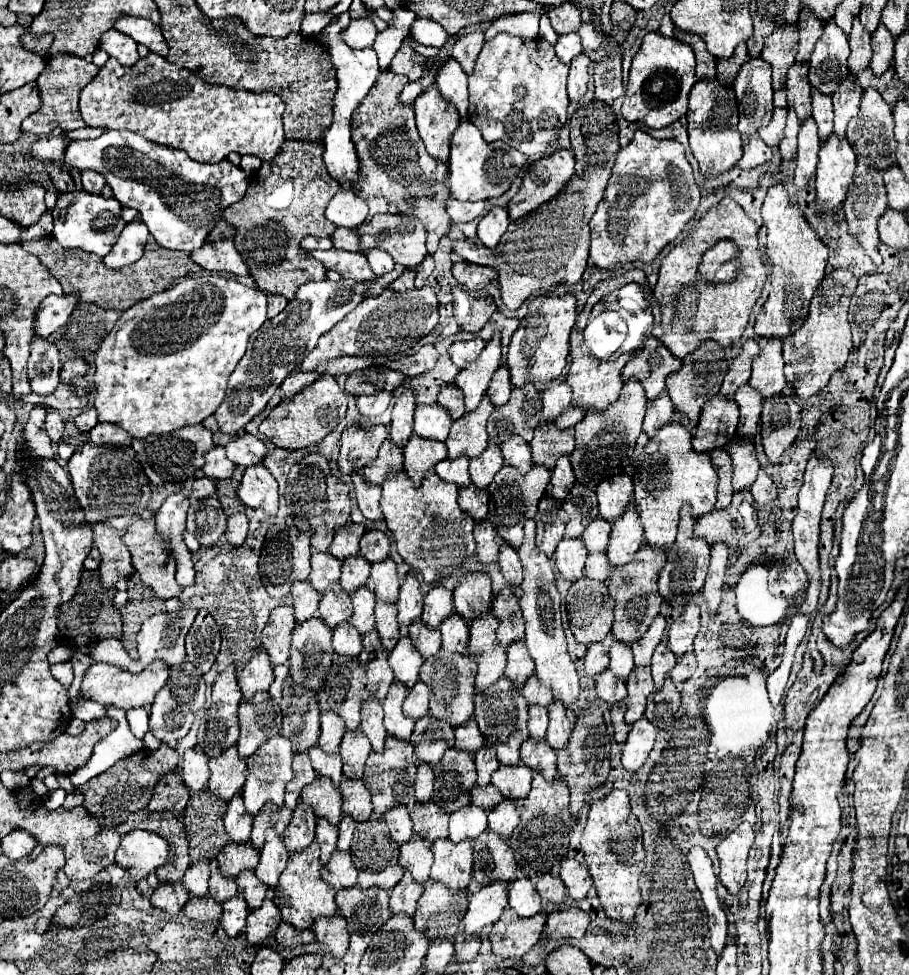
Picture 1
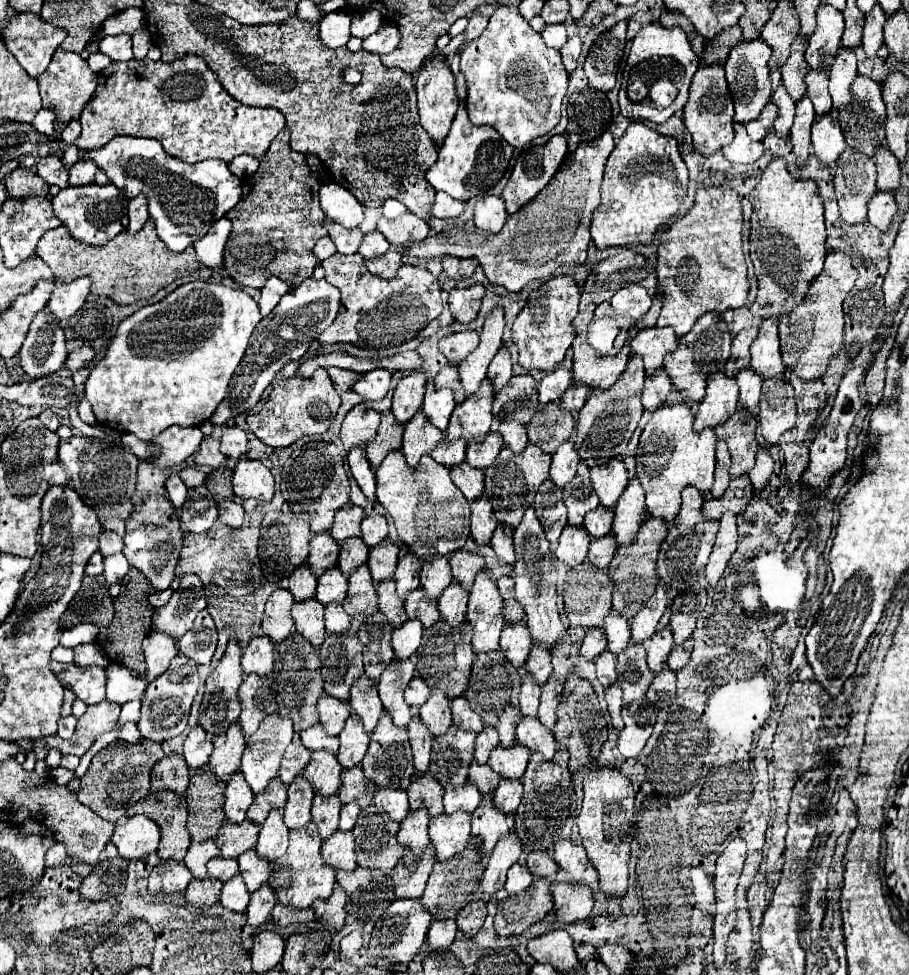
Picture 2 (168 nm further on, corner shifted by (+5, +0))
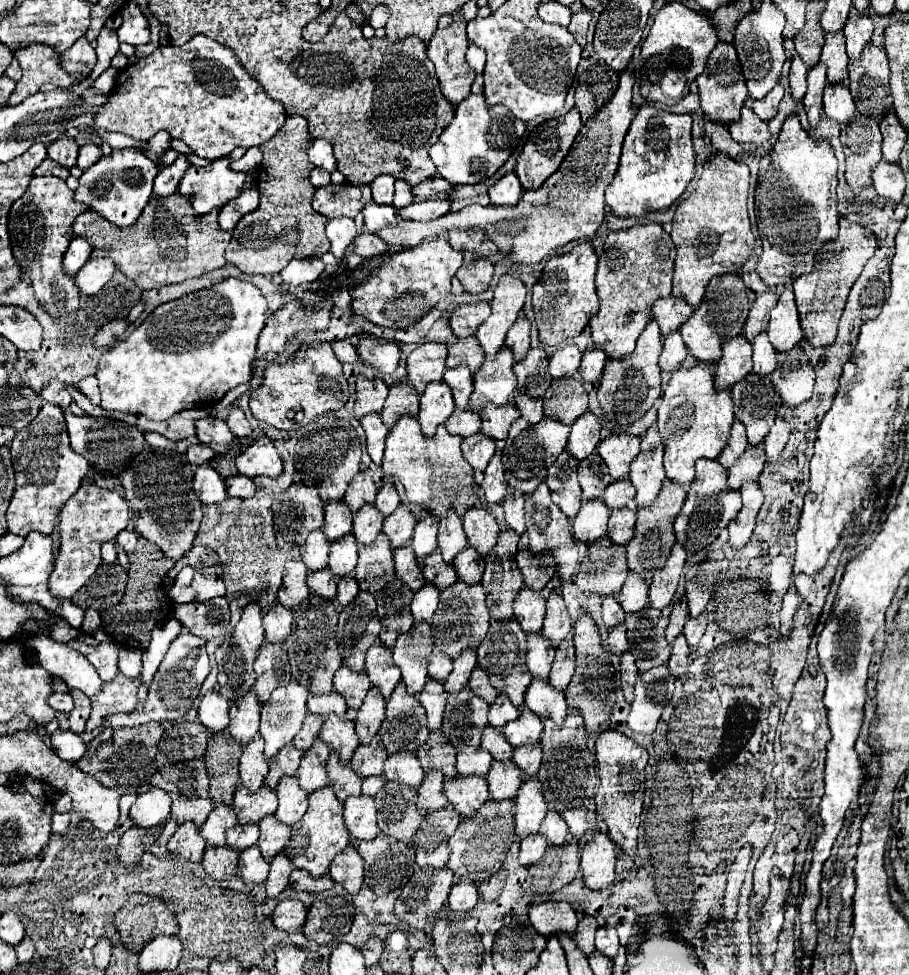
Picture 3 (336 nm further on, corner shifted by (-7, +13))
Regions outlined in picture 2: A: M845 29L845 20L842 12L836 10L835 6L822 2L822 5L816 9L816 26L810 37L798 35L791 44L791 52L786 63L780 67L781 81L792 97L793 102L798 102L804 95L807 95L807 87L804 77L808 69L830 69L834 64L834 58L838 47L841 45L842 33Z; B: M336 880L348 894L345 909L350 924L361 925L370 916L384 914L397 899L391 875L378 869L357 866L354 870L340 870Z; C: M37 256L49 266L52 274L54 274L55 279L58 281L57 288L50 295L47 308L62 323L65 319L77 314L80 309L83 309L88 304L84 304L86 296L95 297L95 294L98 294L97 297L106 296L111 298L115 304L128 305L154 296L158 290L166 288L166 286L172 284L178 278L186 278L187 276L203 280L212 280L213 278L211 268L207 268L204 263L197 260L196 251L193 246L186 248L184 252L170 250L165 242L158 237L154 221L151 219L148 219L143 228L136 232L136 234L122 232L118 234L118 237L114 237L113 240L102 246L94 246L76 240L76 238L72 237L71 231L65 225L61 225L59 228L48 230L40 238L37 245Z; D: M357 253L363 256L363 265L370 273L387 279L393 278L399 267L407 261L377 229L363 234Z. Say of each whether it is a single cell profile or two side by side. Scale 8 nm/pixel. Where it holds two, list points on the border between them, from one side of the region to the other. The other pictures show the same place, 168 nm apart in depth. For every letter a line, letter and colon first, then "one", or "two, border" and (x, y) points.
A: two, border (809, 37), (804, 50), (805, 61), (809, 67)
B: one
C: two, border (58, 283), (69, 282), (78, 277), (86, 276), (91, 283), (90, 292), (92, 295)
D: two, border (392, 248), (374, 257), (363, 259)

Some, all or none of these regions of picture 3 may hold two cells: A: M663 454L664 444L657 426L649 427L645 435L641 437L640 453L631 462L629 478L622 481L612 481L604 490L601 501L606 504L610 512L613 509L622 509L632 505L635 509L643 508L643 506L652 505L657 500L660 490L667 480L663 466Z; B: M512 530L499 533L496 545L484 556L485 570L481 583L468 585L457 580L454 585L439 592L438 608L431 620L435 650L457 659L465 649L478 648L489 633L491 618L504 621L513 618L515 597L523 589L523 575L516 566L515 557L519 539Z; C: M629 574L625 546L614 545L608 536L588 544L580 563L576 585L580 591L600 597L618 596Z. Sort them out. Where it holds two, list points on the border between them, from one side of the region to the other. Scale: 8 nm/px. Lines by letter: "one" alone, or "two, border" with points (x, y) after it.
A: two, border (629, 478), (630, 483), (634, 487), (633, 504)
B: two, border (481, 583), (485, 594), (484, 602), (491, 617)
C: one

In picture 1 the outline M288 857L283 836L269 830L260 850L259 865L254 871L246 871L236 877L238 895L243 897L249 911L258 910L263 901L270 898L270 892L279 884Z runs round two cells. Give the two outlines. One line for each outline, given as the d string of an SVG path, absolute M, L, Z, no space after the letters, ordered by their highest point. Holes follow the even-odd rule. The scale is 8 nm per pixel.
M269 830L265 844L260 850L259 865L254 870L256 878L268 886L269 893L277 888L279 878L286 868L288 857L283 836L277 834L274 830Z
M254 871L239 874L239 877L236 877L236 885L238 895L243 897L249 911L258 910L263 901L270 898L268 886L256 878Z

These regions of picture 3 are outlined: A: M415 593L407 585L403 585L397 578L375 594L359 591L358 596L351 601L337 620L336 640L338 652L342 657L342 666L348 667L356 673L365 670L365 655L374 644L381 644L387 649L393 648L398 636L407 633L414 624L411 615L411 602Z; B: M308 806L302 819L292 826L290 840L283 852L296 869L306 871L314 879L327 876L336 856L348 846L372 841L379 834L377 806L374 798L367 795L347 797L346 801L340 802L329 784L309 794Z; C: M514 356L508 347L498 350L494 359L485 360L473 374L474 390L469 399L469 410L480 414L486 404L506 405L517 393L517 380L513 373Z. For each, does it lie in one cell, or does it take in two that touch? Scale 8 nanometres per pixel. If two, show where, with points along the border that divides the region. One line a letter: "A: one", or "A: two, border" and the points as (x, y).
A: two, border (374, 595), (376, 613), (381, 624), (378, 642)
B: two, border (343, 802), (342, 822), (352, 844)
C: one

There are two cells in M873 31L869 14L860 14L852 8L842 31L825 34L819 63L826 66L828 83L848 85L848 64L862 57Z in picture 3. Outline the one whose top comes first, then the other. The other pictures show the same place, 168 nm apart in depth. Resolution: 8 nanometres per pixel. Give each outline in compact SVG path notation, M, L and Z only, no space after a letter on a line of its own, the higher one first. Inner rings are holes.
M852 8L850 16L847 17L846 25L842 29L849 62L862 57L862 52L870 43L873 31L874 23L869 14L860 14Z
M844 32L825 34L825 42L819 59L819 63L826 66L828 83L848 85L849 59L846 54Z

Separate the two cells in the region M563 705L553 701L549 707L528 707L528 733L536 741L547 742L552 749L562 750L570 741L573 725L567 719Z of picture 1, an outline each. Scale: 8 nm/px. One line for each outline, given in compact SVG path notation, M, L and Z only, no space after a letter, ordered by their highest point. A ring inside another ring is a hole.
M553 701L548 707L548 730L544 742L556 752L564 748L572 734L573 725L565 712L558 701Z
M528 707L528 733L536 741L545 741L548 730L548 707Z

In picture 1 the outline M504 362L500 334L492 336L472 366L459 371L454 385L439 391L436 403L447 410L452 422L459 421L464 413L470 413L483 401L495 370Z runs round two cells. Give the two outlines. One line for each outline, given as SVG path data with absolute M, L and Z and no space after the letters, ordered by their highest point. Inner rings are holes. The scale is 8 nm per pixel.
M500 334L492 336L472 366L459 371L454 379L456 389L464 397L465 413L470 413L483 401L495 370L504 362Z
M455 385L443 387L439 391L436 403L443 406L444 410L447 410L452 422L459 421L459 418L464 416L464 397Z

